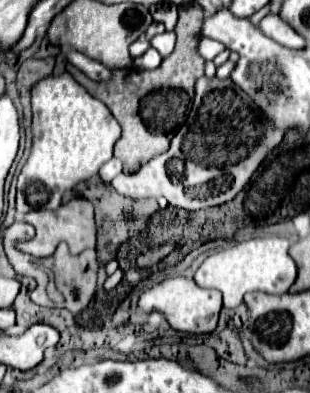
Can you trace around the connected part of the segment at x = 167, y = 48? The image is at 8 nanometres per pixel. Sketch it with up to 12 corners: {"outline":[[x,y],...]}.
{"outline":[[172,31],[150,39],[162,57],[174,51],[176,35]]}

